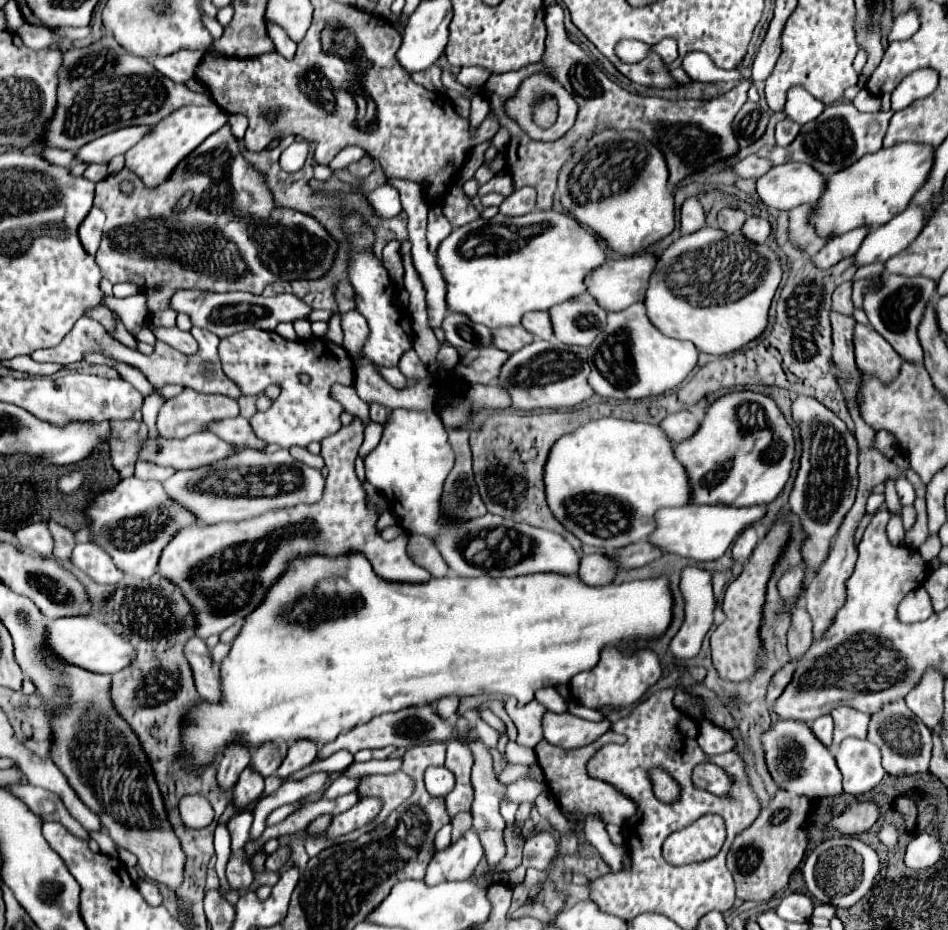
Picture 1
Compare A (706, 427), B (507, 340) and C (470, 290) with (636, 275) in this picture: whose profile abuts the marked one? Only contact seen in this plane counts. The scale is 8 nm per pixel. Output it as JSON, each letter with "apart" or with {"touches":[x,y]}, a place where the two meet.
{"A":"apart","B":"apart","C":{"touches":[589,272]}}

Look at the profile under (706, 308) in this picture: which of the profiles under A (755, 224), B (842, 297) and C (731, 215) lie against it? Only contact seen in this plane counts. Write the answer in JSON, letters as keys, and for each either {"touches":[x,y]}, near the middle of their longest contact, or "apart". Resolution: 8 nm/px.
{"A":{"touches":[751,240]},"B":"apart","C":{"touches":[725,232]}}

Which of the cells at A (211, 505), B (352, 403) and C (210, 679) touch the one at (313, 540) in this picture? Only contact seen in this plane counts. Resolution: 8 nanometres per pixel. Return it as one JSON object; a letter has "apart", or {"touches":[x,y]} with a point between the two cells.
{"A":{"touches":[266,512]},"B":{"touches":[361,419]},"C":{"touches":[199,637]}}

